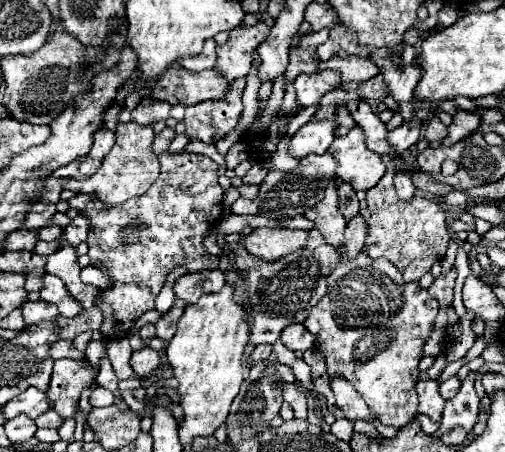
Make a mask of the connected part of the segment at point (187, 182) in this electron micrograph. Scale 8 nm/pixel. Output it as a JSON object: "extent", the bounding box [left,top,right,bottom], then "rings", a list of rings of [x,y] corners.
{"extent":[68,129,224,338],"rings":[[[166,129],[154,137],[154,153],[160,159],[162,171],[156,183],[140,197],[132,197],[120,205],[106,205],[96,201],[92,195],[74,195],[68,205],[76,207],[80,215],[88,217],[90,233],[88,233],[88,257],[90,265],[104,265],[108,269],[108,277],[112,285],[108,289],[100,289],[94,305],[102,311],[104,322],[100,327],[109,338],[124,337],[134,327],[138,317],[150,309],[154,309],[154,299],[160,293],[162,285],[166,283],[168,271],[182,265],[188,273],[200,269],[214,270],[219,267],[219,257],[208,255],[206,247],[202,245],[208,229],[215,227],[222,215],[222,199],[224,189],[218,185],[218,163],[214,163],[206,155],[182,155],[170,153],[166,147]]]}

